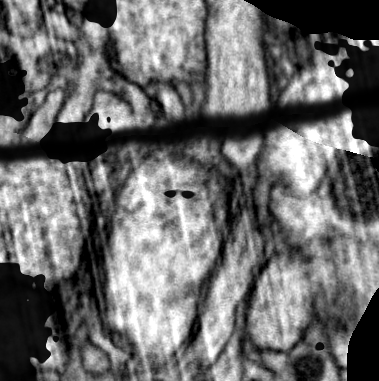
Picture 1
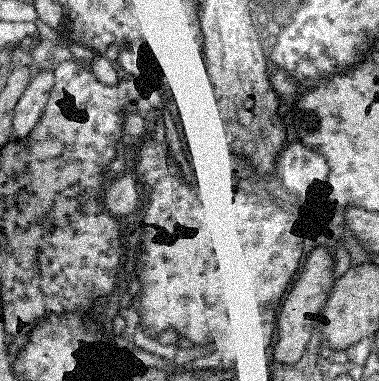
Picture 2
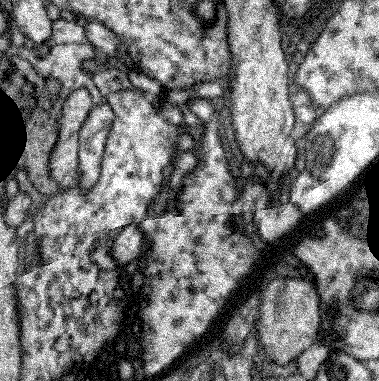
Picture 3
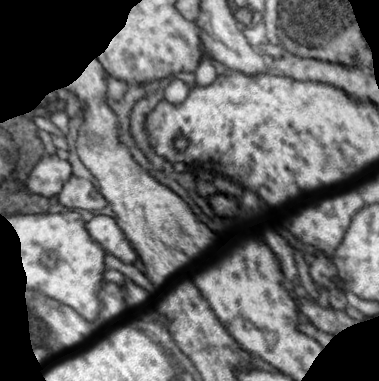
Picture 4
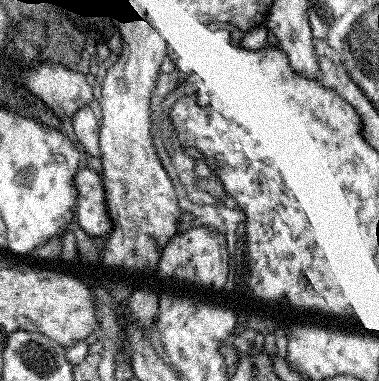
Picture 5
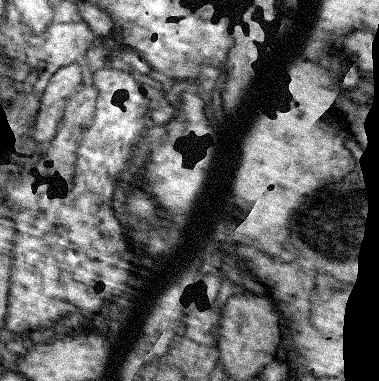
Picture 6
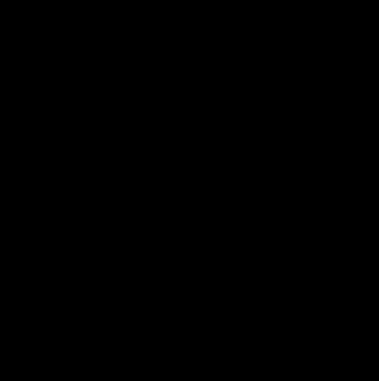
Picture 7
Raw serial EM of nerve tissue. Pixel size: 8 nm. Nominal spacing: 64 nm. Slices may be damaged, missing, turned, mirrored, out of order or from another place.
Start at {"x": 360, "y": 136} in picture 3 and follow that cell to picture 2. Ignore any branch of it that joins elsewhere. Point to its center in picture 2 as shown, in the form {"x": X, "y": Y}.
{"x": 356, "y": 122}

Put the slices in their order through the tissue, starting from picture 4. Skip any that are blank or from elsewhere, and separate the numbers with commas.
4, 5, 1, 2, 3, 6

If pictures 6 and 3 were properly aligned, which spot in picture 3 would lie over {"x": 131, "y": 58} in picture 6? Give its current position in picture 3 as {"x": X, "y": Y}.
{"x": 142, "y": 78}

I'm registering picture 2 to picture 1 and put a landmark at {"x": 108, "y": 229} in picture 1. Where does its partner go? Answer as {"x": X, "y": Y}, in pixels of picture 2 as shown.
{"x": 141, "y": 249}

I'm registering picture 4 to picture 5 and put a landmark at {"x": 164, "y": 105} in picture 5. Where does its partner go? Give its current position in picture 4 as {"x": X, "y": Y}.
{"x": 145, "y": 134}

